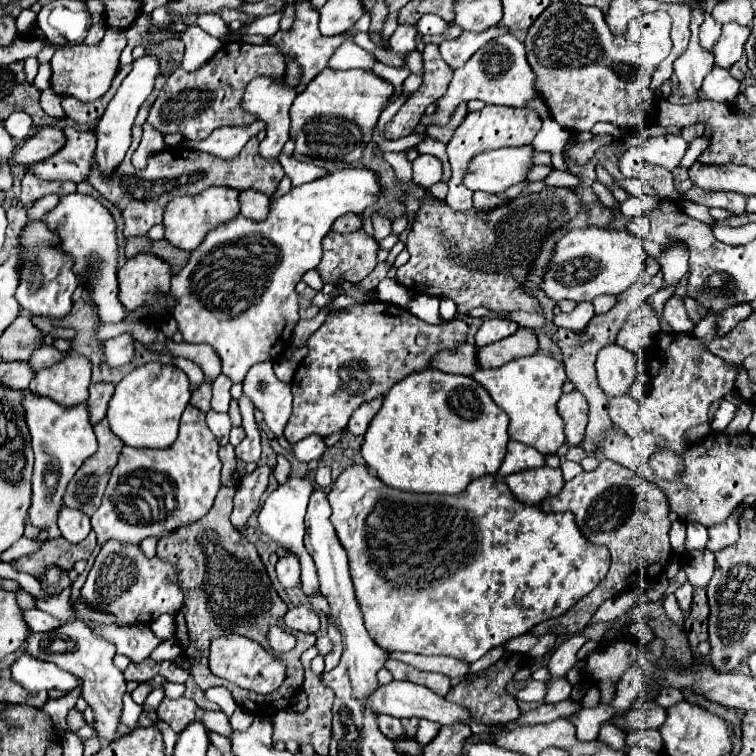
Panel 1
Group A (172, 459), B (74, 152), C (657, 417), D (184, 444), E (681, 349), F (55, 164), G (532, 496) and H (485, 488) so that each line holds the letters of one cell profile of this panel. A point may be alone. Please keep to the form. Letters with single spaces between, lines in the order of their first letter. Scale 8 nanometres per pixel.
A D
B F
C E
G
H

